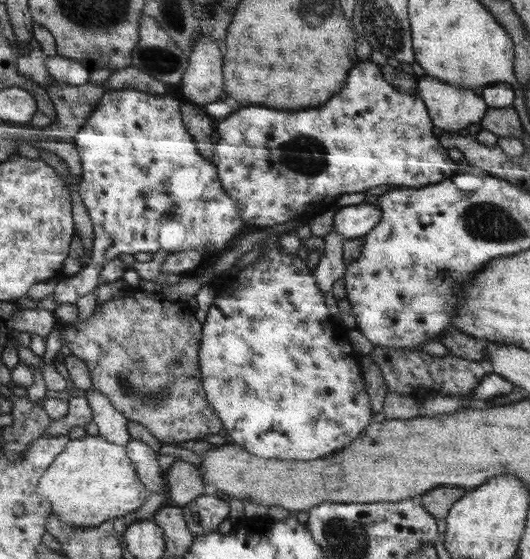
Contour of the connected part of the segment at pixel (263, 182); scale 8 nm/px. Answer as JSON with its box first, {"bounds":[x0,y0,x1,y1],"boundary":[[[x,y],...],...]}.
{"bounds":[215,59,457,227],"boundary":[[[361,59],[353,65],[344,88],[325,106],[301,112],[245,106],[217,121],[220,140],[215,147],[215,166],[225,192],[236,202],[245,222],[255,227],[283,224],[305,213],[323,212],[343,194],[367,192],[381,184],[423,188],[454,177],[457,164],[433,134],[431,119],[424,99],[397,90],[385,78],[381,65]]]}

